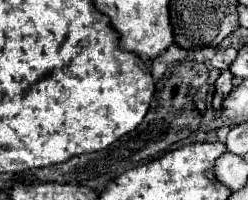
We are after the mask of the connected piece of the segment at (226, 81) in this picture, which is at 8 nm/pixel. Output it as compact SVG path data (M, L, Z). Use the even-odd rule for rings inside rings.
M226 70L226 72L222 72L220 74L220 78L216 80L216 92L214 92L214 100L212 100L212 108L216 110L216 112L220 112L222 110L222 104L224 104L224 100L226 100L226 96L232 92L232 74L230 74L230 70Z

